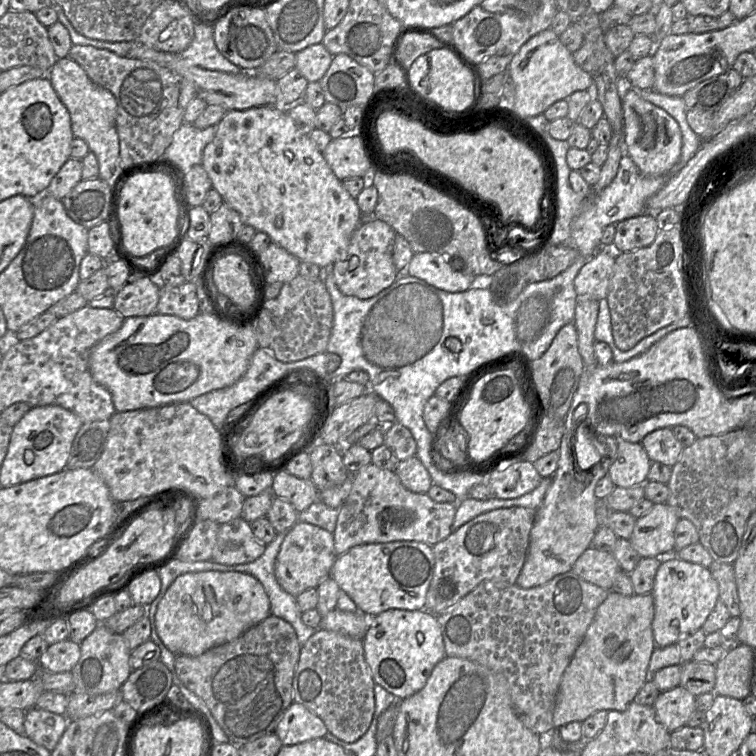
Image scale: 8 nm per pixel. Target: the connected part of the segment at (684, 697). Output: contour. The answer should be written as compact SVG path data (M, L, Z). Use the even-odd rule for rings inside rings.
M682 686L660 692L652 705L656 719L669 733L685 726L696 710L696 696Z

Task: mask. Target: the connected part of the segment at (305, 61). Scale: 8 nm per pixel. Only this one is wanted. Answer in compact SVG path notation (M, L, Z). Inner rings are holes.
M322 43L313 44L296 53L295 68L309 82L319 82L329 68L332 57Z

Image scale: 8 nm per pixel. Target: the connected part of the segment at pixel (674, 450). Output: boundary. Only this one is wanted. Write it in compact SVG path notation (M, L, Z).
M660 428L647 434L641 441L652 462L673 467L684 449L671 428Z

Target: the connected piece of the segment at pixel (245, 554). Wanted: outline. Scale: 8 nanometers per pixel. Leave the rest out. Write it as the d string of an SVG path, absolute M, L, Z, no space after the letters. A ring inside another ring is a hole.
M240 516L220 525L211 560L223 565L250 563L264 553L265 546Z

